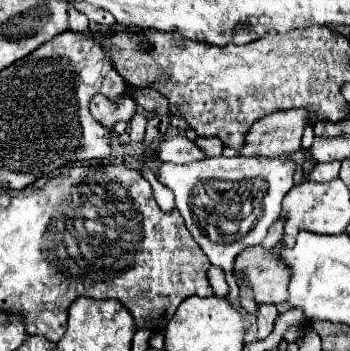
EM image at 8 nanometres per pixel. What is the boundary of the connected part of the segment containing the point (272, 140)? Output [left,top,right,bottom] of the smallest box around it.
[240,109,310,157]

